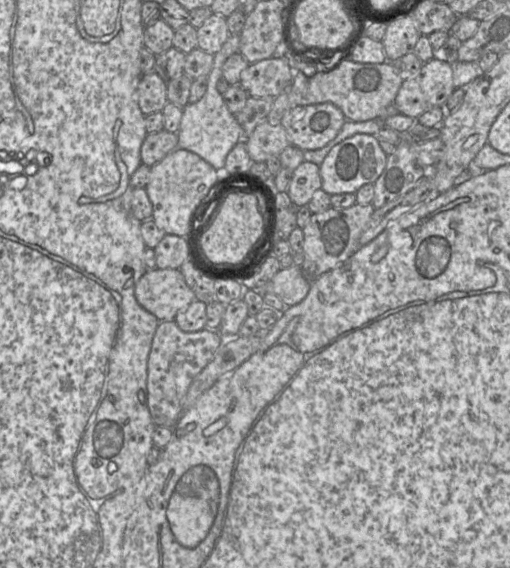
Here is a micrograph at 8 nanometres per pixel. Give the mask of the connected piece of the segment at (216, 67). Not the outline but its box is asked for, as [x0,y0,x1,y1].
[177,35,242,172]

